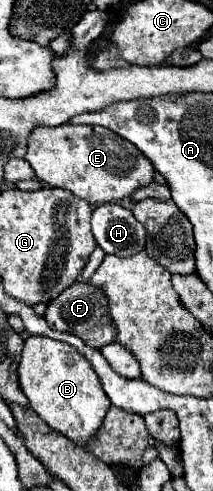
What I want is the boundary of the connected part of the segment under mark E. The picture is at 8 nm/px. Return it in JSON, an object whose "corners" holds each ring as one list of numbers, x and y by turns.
{"corners":[[38,126,30,134,24,158,34,168,38,180,54,188,70,190,74,196,90,200,92,204,106,204,130,198,130,192,134,188,150,184,154,176,152,164,134,144,122,140,118,134,102,126]]}

